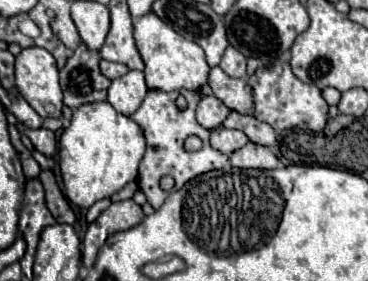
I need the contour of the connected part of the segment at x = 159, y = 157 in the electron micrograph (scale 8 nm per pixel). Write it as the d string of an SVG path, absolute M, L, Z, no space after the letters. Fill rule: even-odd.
M184 89L184 97L188 101L188 107L186 109L180 109L176 105L176 91L148 91L146 99L142 101L140 109L132 115L132 119L142 127L144 131L144 137L146 137L146 153L144 153L144 159L140 161L140 175L138 175L138 187L140 191L144 191L148 203L158 209L162 207L162 203L166 201L166 191L160 187L160 181L164 175L172 175L174 181L176 181L176 189L180 189L184 183L188 183L190 179L206 173L206 171L212 171L212 169L222 169L224 163L228 161L226 155L222 155L220 151L214 151L208 143L208 135L210 131L204 129L202 125L198 125L196 117L194 117L194 109L196 105L200 103L202 99L202 93L198 91L188 91ZM190 135L198 135L202 139L202 149L196 151L196 153L188 153L184 151L184 141L186 137Z

